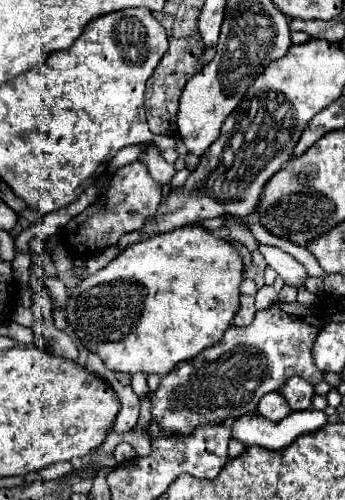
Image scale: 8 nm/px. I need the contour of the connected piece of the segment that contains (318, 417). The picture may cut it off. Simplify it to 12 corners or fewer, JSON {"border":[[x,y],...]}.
{"border":[[313,408],[277,424],[253,410],[231,424],[245,448],[285,450],[297,436],[325,426]]}

